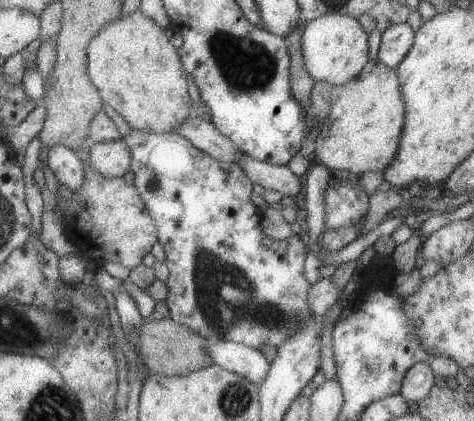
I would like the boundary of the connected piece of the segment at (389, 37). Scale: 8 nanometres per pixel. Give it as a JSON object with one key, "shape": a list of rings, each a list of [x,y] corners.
{"shape":[[[398,23],[387,28],[381,34],[381,43],[378,48],[380,62],[396,69],[412,48],[414,37],[415,32],[408,23]]]}

